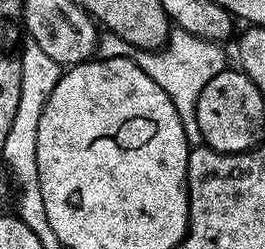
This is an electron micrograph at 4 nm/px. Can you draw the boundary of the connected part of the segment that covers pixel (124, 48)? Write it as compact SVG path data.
M173 29L168 36L168 43L161 50L137 50L134 44L126 44L116 34L101 33L98 38L98 54L102 58L131 58L166 96L170 96L170 104L174 104L174 112L182 120L182 128L186 132L189 147L201 145L202 139L196 113L198 112L198 96L202 96L202 88L214 80L226 68L220 63L221 47L217 43L200 39L184 30Z

